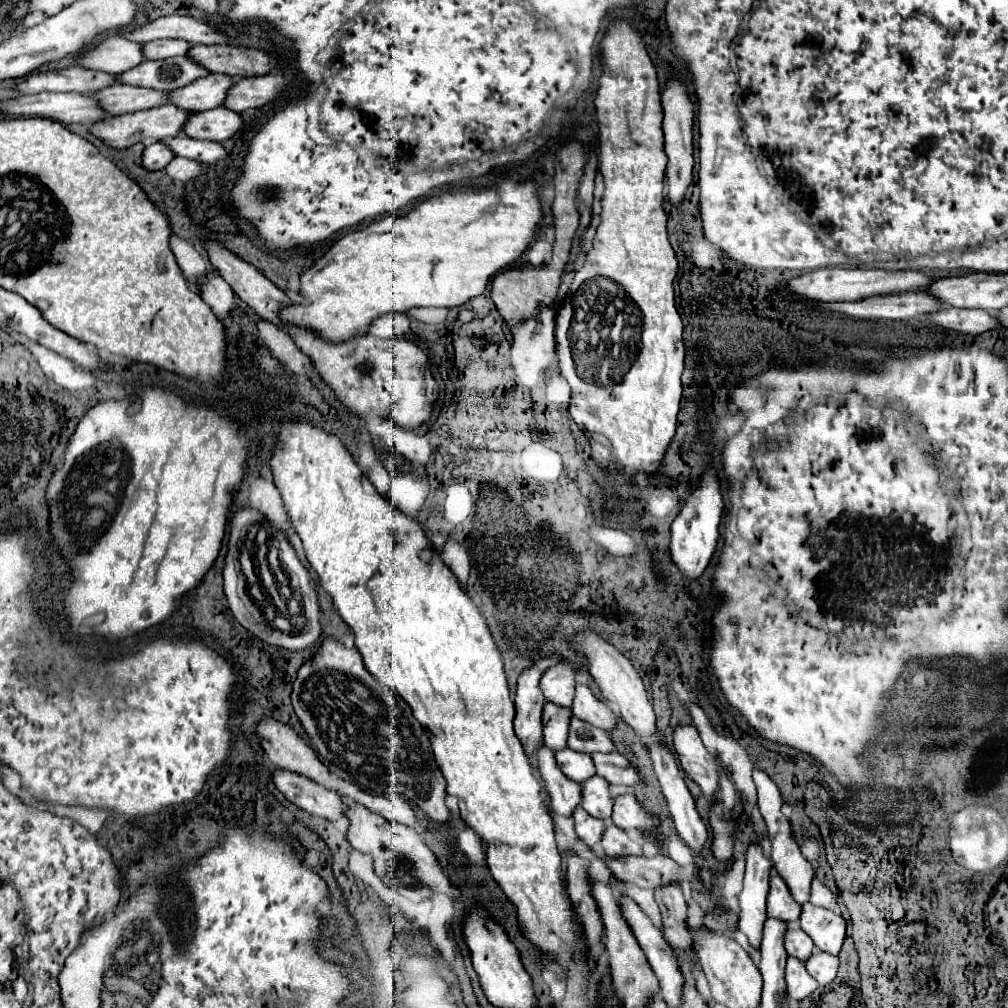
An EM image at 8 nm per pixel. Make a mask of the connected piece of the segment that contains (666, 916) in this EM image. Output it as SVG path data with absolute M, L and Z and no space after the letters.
M679 885L655 889L655 901L661 909L663 935L673 951L693 957L691 935L687 929L687 903Z

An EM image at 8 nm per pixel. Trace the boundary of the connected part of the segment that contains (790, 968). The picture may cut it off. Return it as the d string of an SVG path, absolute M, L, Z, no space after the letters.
M795 957L787 959L785 981L787 981L787 995L789 995L791 1003L799 1003L803 997L809 997L817 989L817 983L807 973L805 963Z

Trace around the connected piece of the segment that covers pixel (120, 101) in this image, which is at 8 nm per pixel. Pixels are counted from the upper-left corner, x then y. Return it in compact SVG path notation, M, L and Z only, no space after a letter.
M111 85L107 89L101 89L93 95L99 99L101 107L109 115L123 115L133 111L145 111L151 107L159 107L153 103L167 103L167 91L151 91L145 87L133 87L133 85Z

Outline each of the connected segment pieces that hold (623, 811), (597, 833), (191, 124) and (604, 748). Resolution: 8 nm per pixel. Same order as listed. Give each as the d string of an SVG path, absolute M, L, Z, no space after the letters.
M633 793L615 797L615 807L613 807L613 823L625 831L637 829L641 833L653 833L661 825L661 817L657 813L647 811Z
M583 807L575 809L573 819L575 819L575 831L583 839L583 843L587 843L589 847L595 847L601 843L603 827L607 827L607 823L603 819L595 819L595 817L587 815L587 811L583 811Z
M215 107L209 111L201 111L191 115L185 125L185 135L193 139L207 141L227 141L243 127L243 117L227 107Z
M577 717L571 719L571 731L569 731L569 739L567 739L567 747L573 751L583 751L583 753L611 753L615 749L613 739L609 737L607 731L579 721Z

